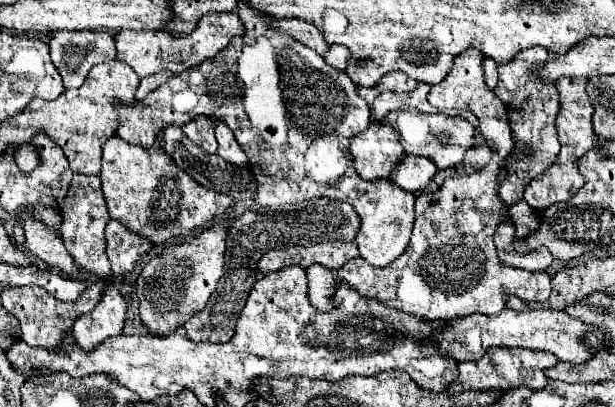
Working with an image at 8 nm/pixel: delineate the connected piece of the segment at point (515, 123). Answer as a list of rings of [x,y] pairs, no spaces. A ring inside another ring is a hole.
[[[526,48],[524,52],[520,52],[514,60],[510,60],[508,64],[498,64],[498,86],[494,88],[496,96],[500,100],[504,100],[504,104],[508,106],[508,118],[510,118],[510,128],[512,128],[512,136],[514,136],[514,146],[518,148],[518,152],[510,152],[508,160],[506,160],[506,178],[500,184],[500,198],[506,204],[514,204],[522,198],[524,192],[524,184],[528,184],[528,180],[540,176],[548,164],[552,164],[552,160],[558,156],[560,152],[560,142],[556,138],[556,114],[558,114],[558,90],[554,84],[536,84],[530,82],[530,68],[540,66],[540,62],[548,60],[548,50],[546,48]]]

